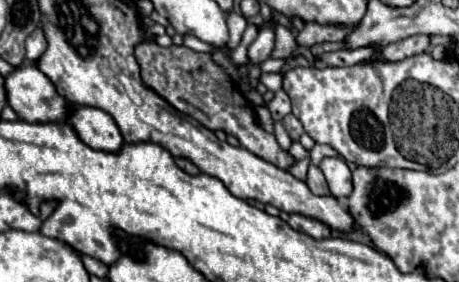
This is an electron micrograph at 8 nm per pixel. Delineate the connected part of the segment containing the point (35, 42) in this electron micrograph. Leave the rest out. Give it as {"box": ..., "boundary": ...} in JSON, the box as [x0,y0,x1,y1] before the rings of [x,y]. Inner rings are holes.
{"box":[25,28,47,62],"boundary":[[[35,28],[29,38],[25,40],[25,50],[27,50],[27,60],[31,62],[37,62],[41,58],[41,54],[45,52],[47,48],[47,40],[43,36],[43,30],[41,28]]]}

